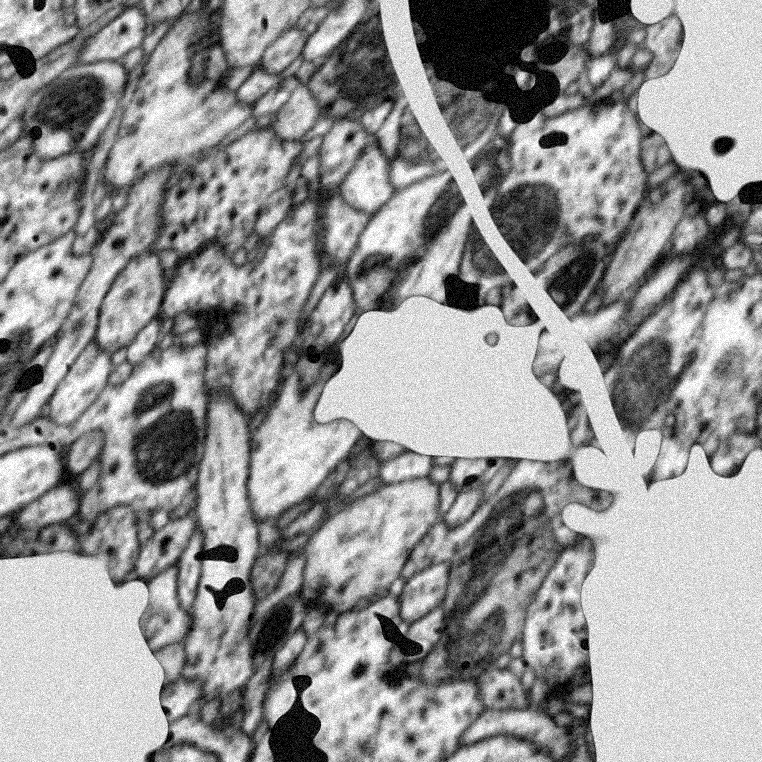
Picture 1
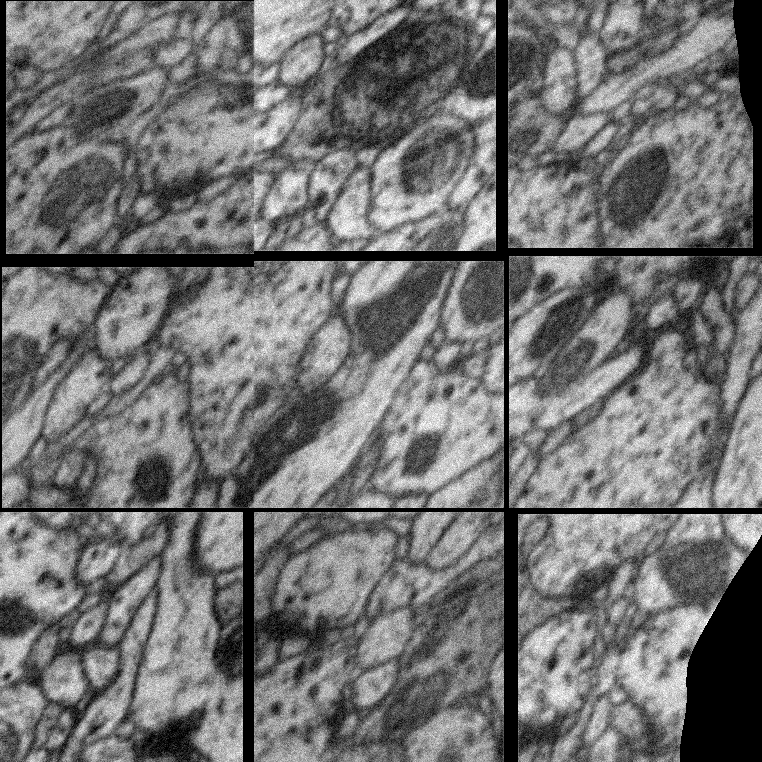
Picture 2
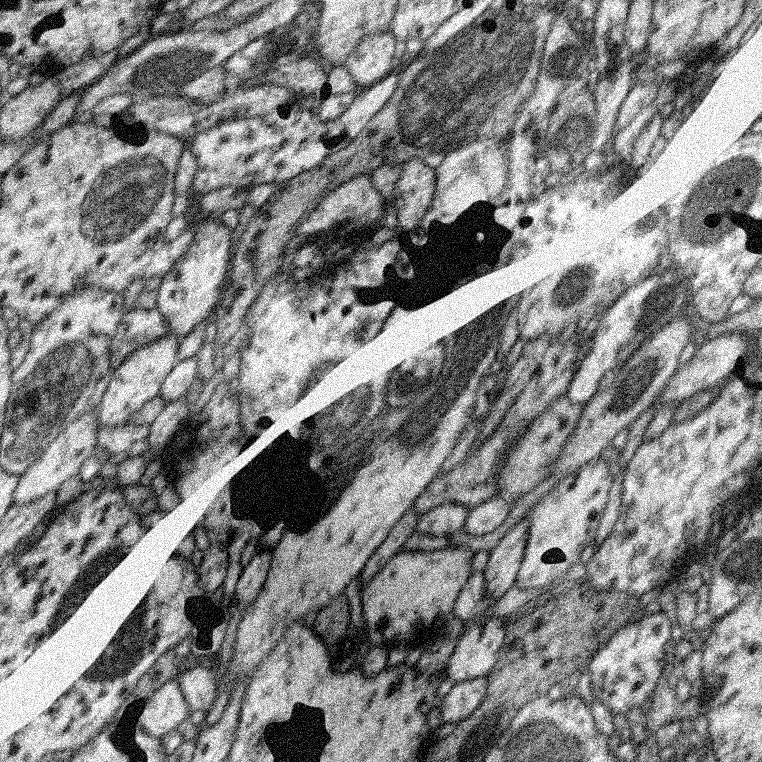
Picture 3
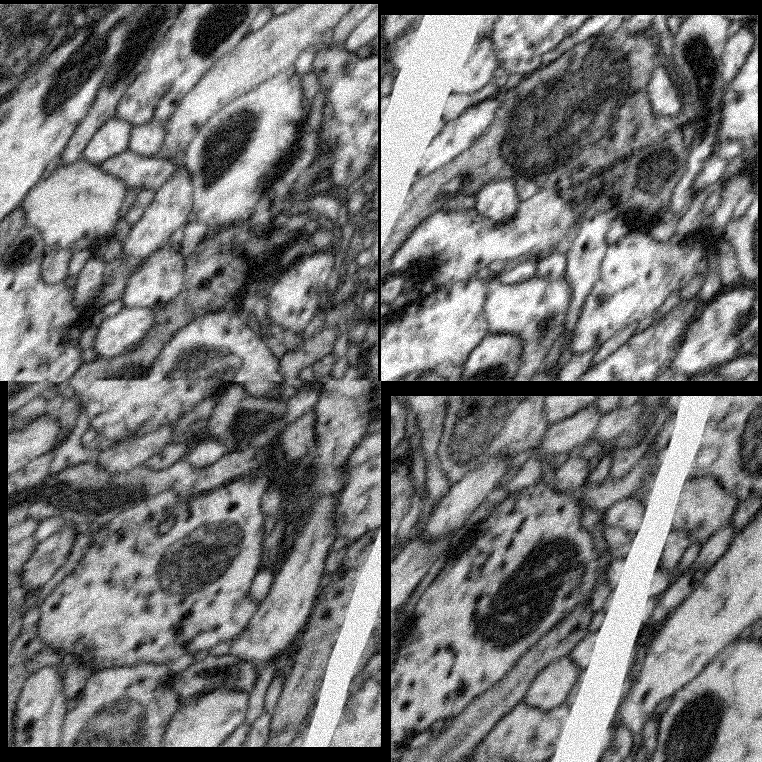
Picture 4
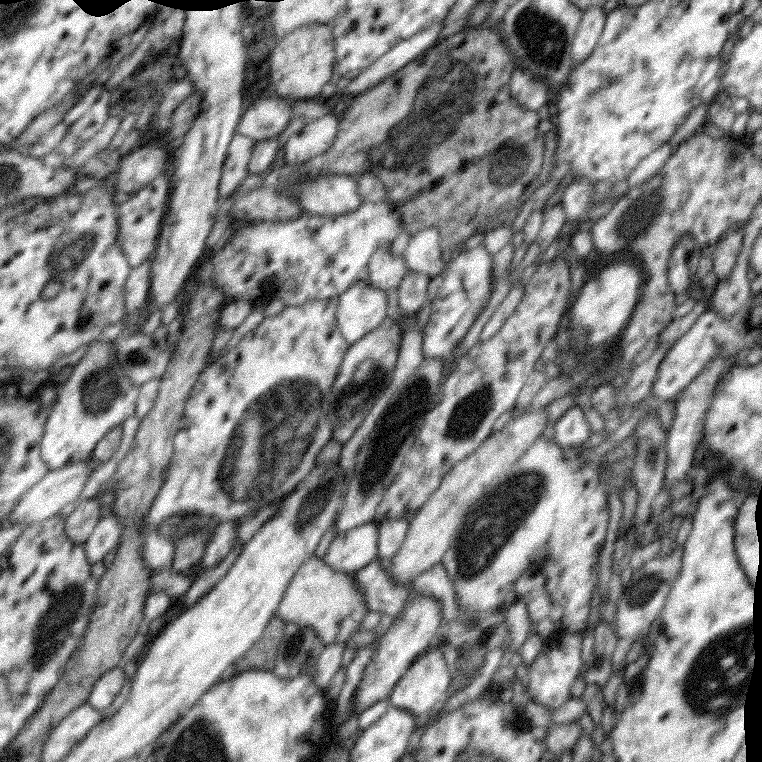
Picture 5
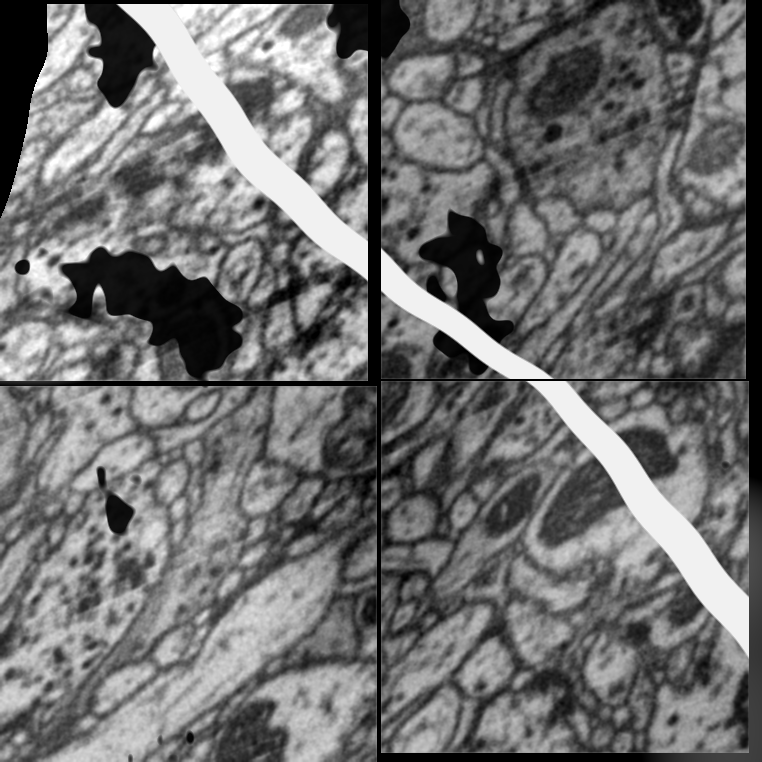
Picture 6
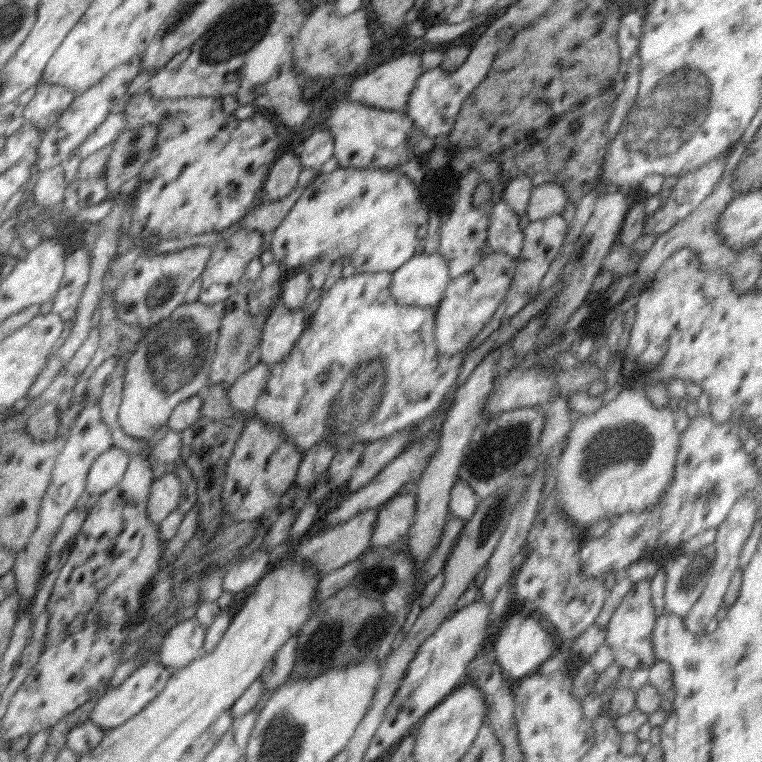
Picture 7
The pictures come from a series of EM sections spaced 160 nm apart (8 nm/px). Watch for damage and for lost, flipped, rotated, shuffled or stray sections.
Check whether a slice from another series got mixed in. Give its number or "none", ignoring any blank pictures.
none

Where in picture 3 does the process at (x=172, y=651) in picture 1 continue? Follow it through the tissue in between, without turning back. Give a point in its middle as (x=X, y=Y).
(x=199, y=687)

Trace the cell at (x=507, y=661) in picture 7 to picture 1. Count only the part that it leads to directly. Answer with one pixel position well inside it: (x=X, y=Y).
(x=425, y=593)

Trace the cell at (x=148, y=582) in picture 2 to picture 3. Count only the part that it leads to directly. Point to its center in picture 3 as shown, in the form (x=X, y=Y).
(x=253, y=577)

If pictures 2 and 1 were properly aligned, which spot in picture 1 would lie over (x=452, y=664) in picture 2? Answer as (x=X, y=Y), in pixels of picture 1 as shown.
(x=493, y=614)

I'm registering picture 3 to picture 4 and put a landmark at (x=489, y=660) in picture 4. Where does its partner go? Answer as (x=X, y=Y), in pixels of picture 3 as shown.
(x=88, y=693)

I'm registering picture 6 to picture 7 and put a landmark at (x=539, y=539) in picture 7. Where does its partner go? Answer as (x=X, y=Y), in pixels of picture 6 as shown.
(x=527, y=563)

